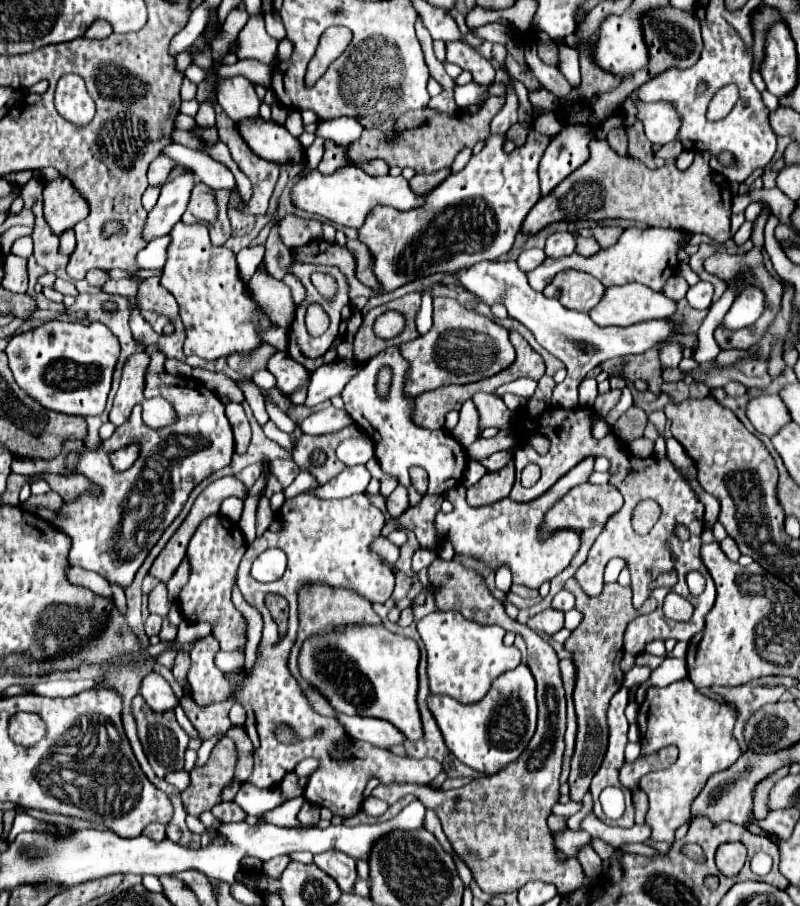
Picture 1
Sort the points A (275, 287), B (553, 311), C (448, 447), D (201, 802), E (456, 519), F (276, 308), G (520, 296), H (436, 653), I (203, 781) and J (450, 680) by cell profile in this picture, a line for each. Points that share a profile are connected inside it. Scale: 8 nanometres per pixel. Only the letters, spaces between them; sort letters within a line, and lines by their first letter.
A F
B G
C
D I
E
H J

